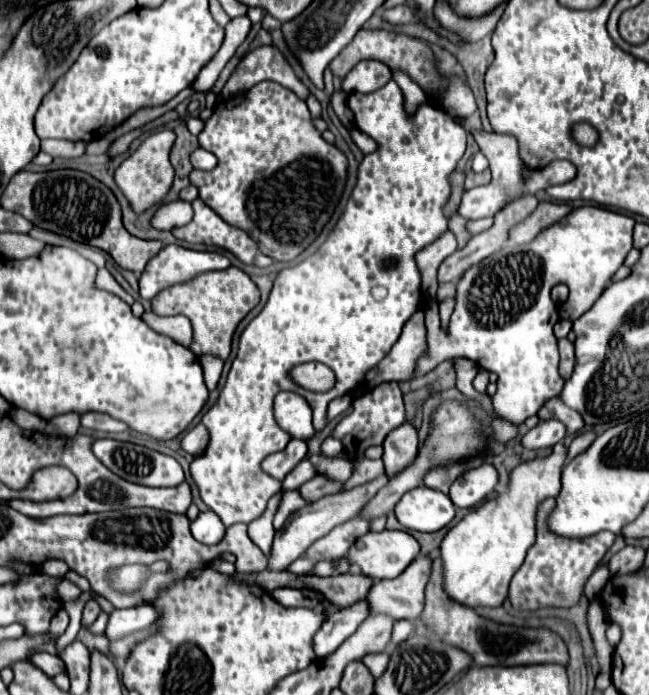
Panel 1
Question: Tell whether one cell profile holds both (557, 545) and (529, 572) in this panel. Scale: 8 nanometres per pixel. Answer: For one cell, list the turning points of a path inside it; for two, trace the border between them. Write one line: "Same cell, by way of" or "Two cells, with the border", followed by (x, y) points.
Same cell, by way of (542, 562)

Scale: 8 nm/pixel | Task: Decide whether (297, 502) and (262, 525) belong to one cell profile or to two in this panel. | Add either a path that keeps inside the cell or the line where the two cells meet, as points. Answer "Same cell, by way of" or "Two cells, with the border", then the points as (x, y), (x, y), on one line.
Two cells, with the border (273, 532), (272, 523), (274, 520), (275, 512), (277, 511), (280, 502), (282, 491)

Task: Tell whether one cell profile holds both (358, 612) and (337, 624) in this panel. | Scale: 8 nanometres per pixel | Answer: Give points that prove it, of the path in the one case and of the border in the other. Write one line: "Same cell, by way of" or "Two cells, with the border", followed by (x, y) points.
Same cell, by way of (344, 628)

